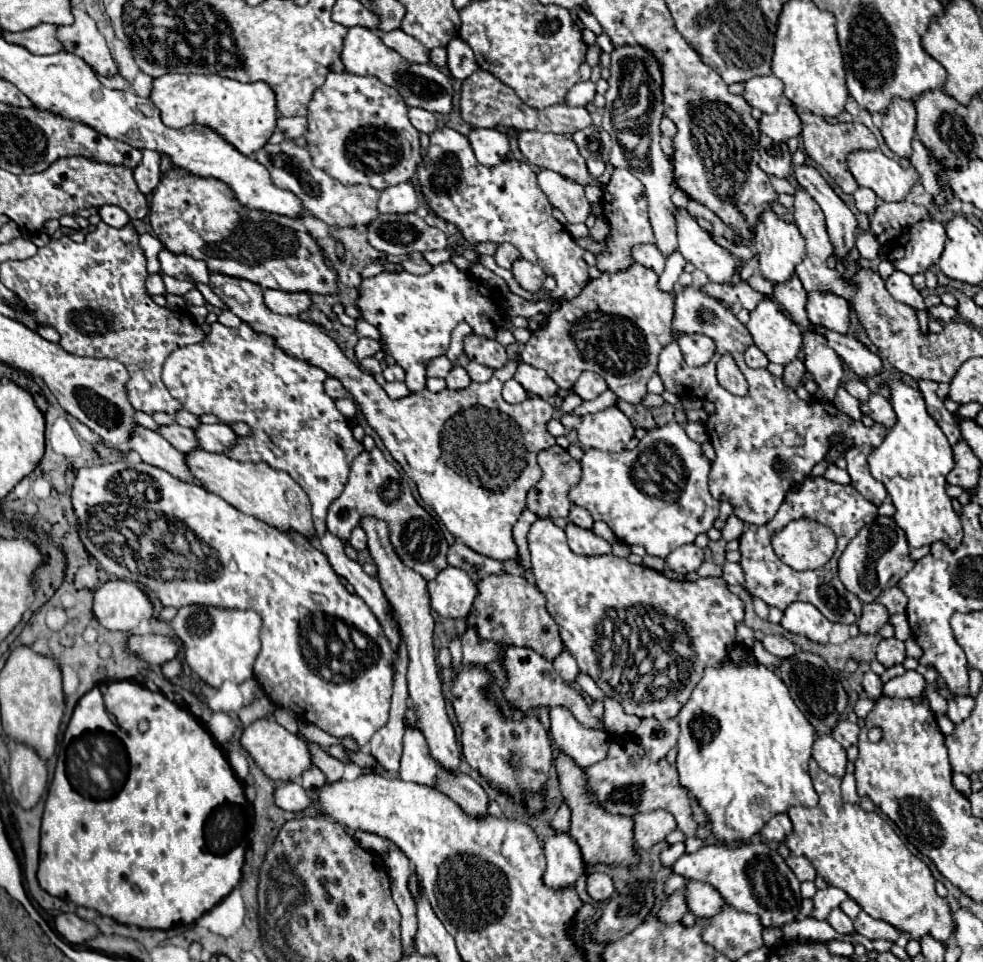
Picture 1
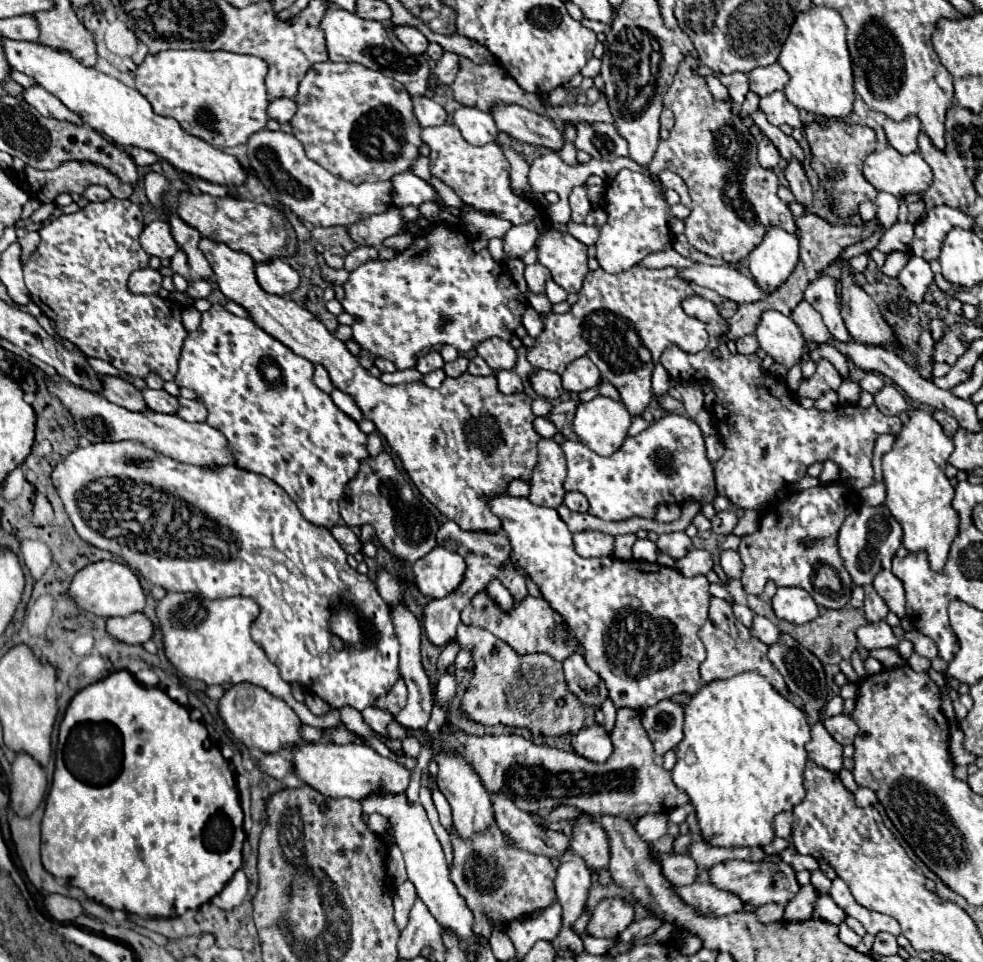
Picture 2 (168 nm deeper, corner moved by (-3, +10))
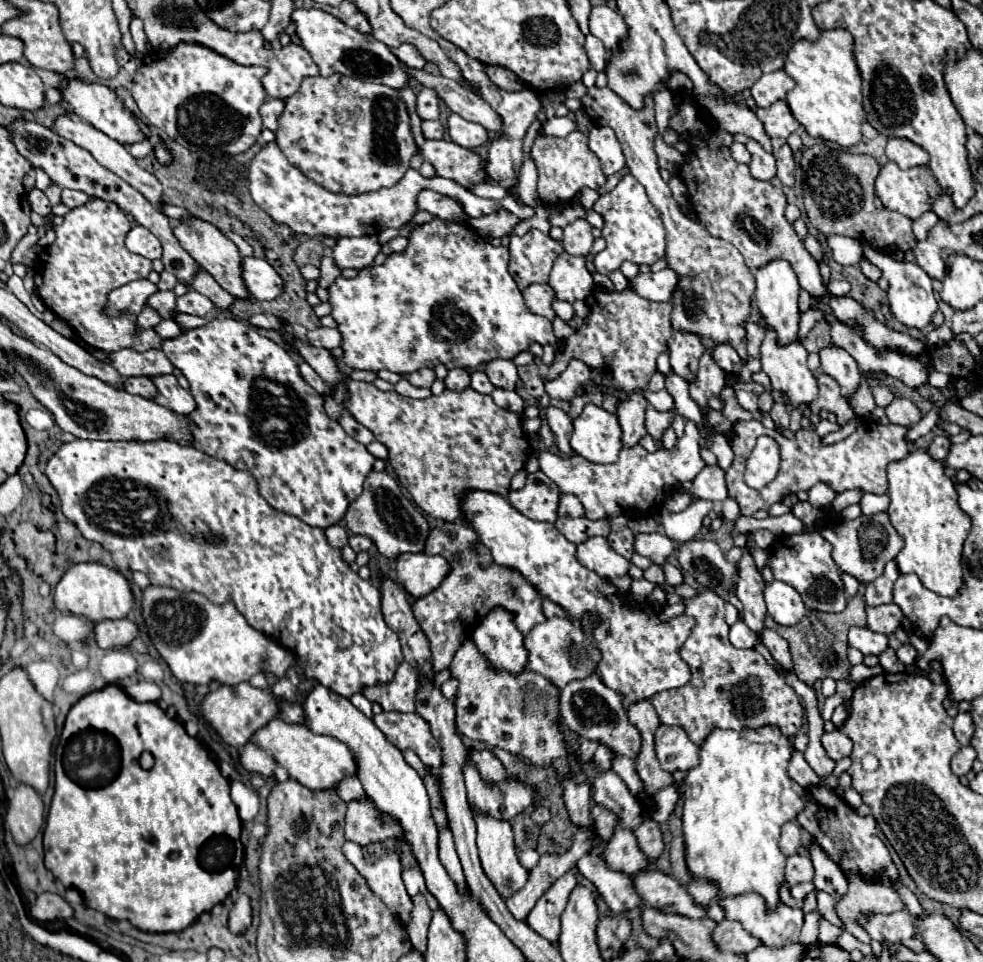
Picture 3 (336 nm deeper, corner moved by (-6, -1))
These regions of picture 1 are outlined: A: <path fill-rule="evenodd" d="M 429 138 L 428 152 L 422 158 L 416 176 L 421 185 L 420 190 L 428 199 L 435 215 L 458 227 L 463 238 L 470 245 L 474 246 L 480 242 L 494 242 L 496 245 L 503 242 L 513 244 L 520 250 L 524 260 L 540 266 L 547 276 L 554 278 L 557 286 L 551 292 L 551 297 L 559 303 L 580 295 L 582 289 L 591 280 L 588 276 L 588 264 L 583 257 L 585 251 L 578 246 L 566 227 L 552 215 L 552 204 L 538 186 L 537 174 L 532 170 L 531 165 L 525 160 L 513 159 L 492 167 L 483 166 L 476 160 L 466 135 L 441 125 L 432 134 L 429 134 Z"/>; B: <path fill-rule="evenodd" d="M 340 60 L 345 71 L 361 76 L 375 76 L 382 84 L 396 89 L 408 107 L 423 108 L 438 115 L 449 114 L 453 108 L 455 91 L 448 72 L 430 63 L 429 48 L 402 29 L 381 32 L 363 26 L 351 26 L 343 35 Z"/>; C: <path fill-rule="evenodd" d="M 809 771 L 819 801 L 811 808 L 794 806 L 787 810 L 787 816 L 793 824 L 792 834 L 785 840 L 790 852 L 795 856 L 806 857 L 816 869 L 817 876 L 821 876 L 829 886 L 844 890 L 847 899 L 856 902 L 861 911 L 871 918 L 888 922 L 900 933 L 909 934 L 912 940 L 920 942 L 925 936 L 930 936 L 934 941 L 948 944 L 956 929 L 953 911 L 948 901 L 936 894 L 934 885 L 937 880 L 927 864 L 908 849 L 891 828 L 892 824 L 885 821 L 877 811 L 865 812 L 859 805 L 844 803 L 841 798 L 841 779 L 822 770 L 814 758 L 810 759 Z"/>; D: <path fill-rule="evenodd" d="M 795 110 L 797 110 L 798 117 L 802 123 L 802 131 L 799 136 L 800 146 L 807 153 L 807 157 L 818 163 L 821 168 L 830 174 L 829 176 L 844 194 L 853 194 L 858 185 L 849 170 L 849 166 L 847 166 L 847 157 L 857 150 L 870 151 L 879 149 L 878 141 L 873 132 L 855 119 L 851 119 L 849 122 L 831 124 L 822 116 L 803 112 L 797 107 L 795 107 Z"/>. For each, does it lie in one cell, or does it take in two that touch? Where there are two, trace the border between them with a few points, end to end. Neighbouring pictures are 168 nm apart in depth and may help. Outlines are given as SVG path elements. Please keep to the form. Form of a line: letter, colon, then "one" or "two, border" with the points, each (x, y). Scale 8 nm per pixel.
A: one
B: two, border (377, 31), (377, 35), (386, 45), (409, 61), (429, 63)
C: one
D: one

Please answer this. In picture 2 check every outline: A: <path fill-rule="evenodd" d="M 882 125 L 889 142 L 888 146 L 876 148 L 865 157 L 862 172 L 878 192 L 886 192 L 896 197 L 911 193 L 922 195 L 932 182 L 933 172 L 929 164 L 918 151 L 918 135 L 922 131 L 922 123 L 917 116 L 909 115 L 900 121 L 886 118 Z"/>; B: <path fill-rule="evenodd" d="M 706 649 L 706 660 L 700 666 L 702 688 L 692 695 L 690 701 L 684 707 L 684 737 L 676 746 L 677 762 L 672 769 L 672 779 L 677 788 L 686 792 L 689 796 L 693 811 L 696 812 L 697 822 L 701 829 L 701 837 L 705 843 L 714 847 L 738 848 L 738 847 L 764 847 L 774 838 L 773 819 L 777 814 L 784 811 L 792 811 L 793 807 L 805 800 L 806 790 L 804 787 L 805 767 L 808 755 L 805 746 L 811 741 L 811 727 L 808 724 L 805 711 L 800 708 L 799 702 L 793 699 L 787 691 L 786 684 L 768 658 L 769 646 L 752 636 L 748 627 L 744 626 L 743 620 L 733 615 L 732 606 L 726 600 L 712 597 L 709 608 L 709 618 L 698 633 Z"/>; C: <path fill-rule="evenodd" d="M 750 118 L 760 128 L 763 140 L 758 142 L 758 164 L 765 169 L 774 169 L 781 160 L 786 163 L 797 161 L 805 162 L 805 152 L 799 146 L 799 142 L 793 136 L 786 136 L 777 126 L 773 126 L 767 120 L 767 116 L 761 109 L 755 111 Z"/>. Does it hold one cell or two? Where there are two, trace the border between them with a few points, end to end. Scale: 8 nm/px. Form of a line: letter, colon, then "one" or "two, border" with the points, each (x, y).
A: two, border (889, 145), (892, 145), (902, 153), (917, 151)
B: two, border (702, 685), (712, 679), (754, 671), (761, 673), (792, 699)
C: two, border (764, 136), (766, 135), (769, 138), (782, 159)

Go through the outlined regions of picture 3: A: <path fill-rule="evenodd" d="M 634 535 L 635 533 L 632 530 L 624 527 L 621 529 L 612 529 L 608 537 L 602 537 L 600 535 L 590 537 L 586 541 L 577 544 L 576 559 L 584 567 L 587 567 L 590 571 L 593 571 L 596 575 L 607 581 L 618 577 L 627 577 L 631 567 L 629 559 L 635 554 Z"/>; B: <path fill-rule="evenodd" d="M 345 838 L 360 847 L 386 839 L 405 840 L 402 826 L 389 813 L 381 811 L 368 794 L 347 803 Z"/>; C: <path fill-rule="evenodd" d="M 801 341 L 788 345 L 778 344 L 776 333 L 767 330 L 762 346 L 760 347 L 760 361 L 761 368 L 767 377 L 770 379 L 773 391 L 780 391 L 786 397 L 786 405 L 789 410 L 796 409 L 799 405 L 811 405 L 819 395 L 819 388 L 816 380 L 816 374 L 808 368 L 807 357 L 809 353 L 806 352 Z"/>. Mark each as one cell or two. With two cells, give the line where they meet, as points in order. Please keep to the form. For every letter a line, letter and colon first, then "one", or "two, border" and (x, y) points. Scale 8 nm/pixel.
A: two, border (607, 537), (609, 544), (628, 560)
B: one
C: one

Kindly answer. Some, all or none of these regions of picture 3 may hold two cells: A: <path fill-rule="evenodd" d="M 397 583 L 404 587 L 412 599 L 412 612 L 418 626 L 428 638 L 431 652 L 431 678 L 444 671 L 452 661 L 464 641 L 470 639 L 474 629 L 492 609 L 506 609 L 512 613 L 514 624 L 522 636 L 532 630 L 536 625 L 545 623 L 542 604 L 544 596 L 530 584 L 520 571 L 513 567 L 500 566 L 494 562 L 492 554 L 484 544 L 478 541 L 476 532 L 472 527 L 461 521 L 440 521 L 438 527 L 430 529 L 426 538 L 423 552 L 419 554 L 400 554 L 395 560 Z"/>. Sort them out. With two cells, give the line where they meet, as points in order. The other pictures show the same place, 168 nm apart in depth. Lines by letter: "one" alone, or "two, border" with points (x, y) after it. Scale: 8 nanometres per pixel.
A: two, border (423, 551), (430, 555), (439, 554), (449, 565), (449, 571), (434, 589), (412, 599)

